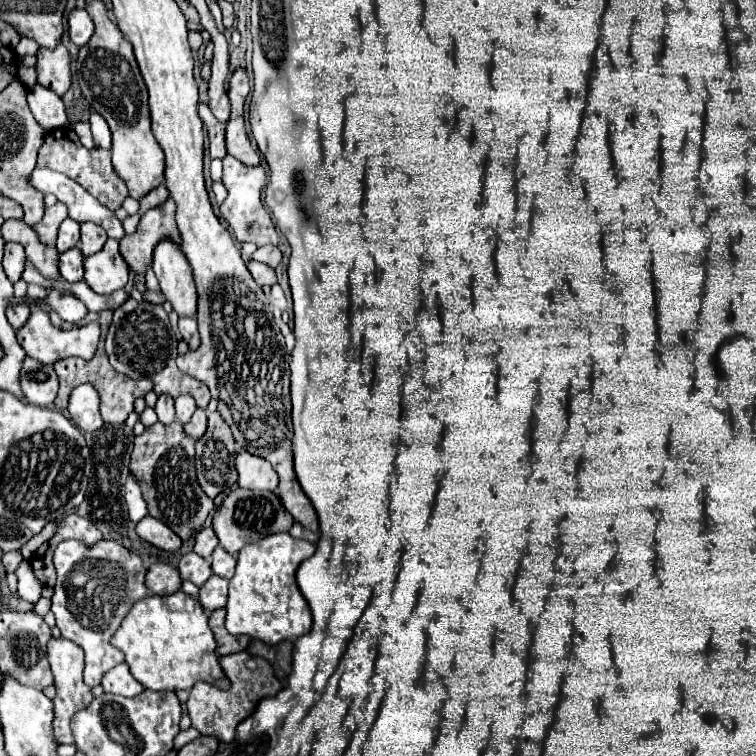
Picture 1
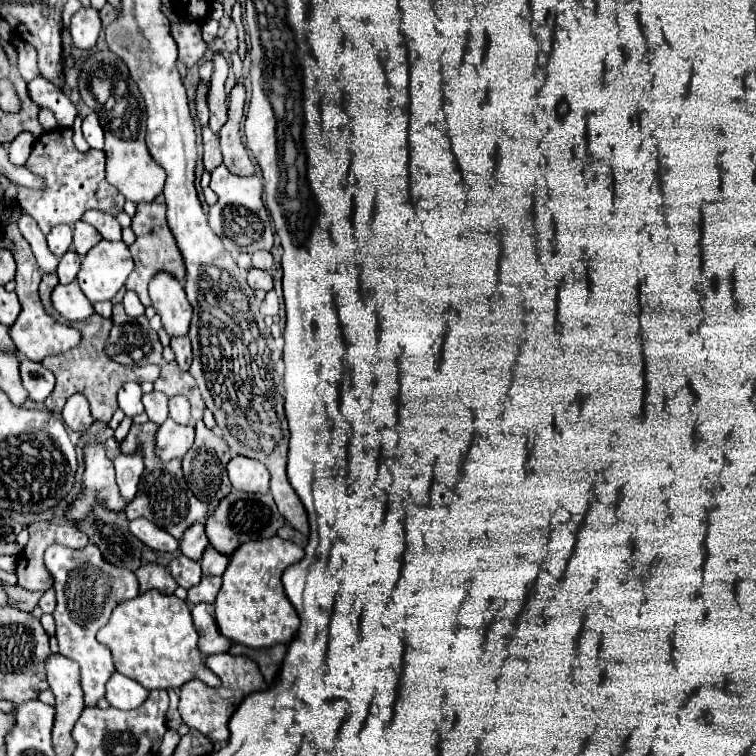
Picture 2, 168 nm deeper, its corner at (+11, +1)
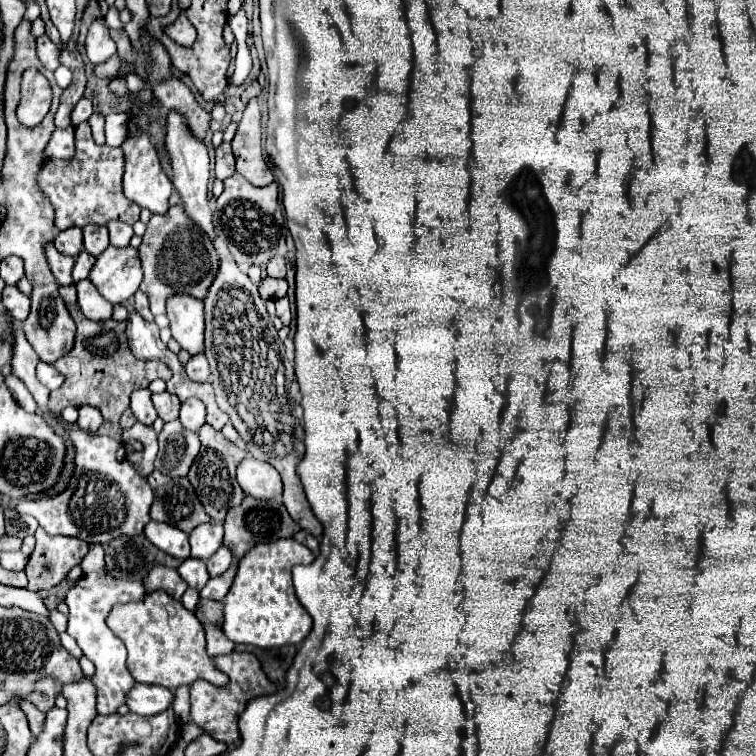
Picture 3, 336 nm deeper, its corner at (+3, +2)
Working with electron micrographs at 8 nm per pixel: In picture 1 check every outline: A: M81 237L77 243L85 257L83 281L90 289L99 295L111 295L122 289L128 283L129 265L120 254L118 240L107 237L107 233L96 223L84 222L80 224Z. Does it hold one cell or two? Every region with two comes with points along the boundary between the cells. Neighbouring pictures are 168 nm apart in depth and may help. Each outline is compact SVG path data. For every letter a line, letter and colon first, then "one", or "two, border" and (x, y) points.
A: two, border (109, 238), (98, 250), (85, 258)

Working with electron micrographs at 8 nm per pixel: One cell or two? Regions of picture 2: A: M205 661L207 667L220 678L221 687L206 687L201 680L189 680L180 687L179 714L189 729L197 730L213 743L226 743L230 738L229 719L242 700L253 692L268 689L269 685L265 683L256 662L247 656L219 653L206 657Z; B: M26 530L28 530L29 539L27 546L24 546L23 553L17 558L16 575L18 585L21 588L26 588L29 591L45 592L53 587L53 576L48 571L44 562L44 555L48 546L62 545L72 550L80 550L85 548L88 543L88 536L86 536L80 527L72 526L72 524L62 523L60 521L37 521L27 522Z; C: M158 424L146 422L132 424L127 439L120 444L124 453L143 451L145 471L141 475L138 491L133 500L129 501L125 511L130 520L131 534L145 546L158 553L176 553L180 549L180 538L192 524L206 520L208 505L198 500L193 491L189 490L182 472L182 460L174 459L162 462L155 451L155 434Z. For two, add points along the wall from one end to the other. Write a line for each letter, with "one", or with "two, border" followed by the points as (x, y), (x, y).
A: one
B: one
C: two, border (130, 521), (137, 517), (144, 517), (179, 540)

